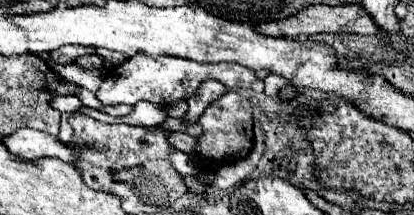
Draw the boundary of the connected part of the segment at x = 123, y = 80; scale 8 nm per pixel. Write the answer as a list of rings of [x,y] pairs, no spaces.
[[[135,55],[127,59],[123,65],[113,67],[95,95],[103,105],[119,105],[119,103],[135,105],[137,101],[149,101],[155,105],[171,105],[175,101],[189,99],[197,91],[197,85],[209,79],[215,79],[233,91],[239,91],[239,89],[263,91],[263,81],[259,81],[253,71],[237,63],[197,63],[197,61],[177,59],[177,57],[151,59],[147,55]]]

